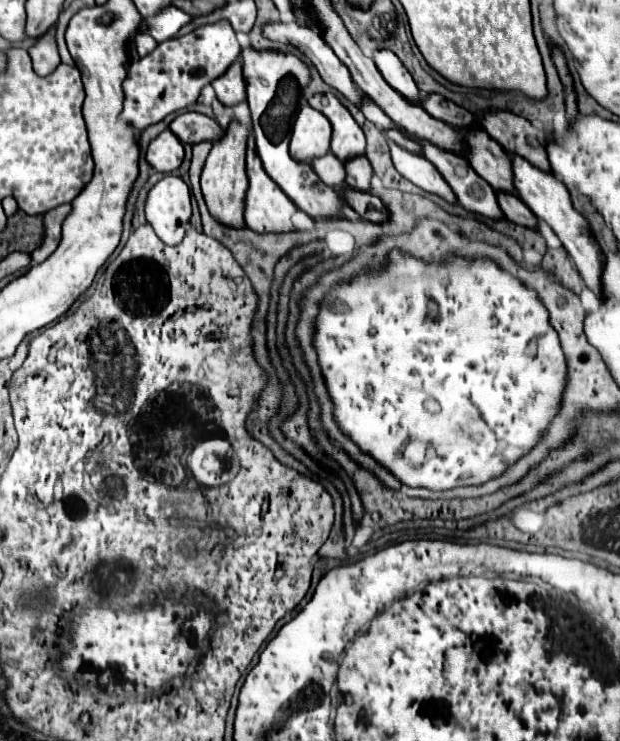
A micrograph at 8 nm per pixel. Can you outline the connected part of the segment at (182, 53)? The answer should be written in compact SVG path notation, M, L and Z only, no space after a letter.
M227 21L207 23L183 37L159 43L147 57L131 63L127 79L123 81L125 99L121 117L127 119L135 131L141 131L151 123L161 121L165 115L195 103L201 89L223 75L239 53L241 45Z

